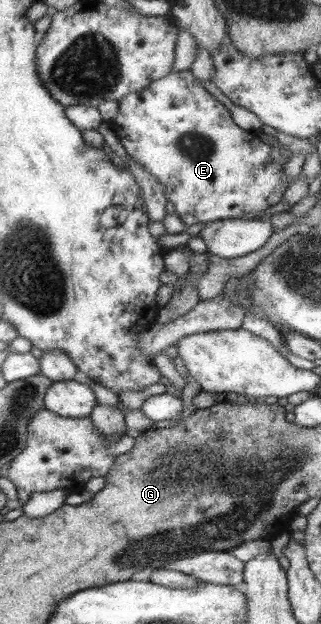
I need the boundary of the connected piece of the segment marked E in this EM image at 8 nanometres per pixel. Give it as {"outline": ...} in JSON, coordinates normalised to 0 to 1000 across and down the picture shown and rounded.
{"outline":[[[589,114],[526,117],[517,123],[470,131],[470,136],[452,139],[452,143],[396,151],[368,160],[368,173],[371,184],[355,194],[340,196],[343,205],[396,242],[396,247],[514,298],[517,317],[548,332],[545,341],[561,348],[561,353],[573,354],[586,362],[607,361],[607,357],[645,359],[701,351],[794,351],[807,341],[819,341],[835,332],[879,321],[882,308],[903,295],[894,292],[894,282],[882,277],[882,263],[907,252],[910,245],[894,242],[888,236],[869,239],[819,228],[801,212],[769,210],[745,204],[726,194],[713,173],[651,151],[626,131],[595,120]]]}

